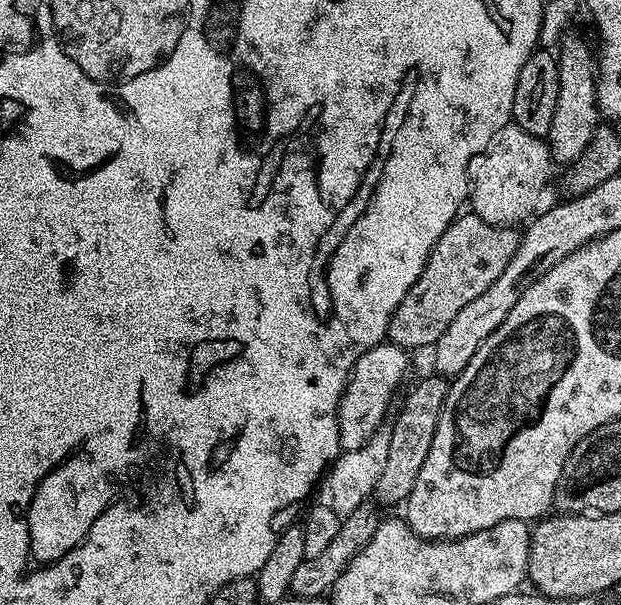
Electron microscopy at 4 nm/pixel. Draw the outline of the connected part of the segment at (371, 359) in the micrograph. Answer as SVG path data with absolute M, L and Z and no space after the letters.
M384 340L379 346L374 346L352 368L350 378L342 393L338 405L338 431L342 450L360 448L387 421L386 409L406 374L407 351L392 341Z

